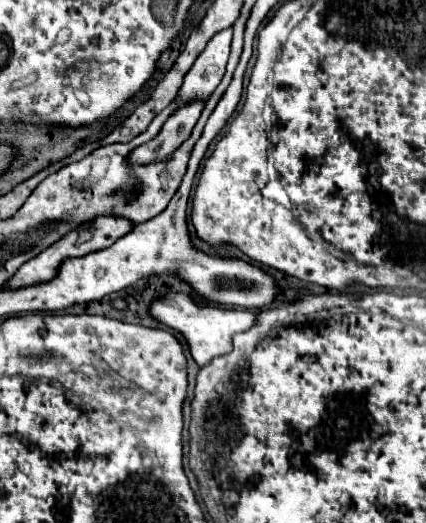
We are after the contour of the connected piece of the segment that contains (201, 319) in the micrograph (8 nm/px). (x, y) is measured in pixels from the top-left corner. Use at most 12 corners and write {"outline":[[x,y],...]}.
{"outline":[[151,301],[155,321],[183,335],[199,367],[231,351],[255,325],[249,309],[197,303]]}

